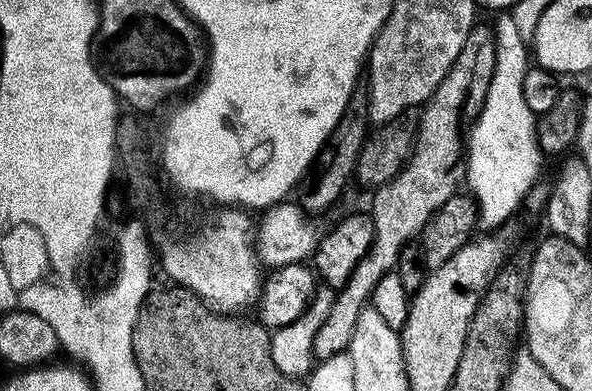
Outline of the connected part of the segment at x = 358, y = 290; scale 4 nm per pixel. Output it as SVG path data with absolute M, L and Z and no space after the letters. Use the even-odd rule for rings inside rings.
M475 25L469 32L469 36L465 36L465 48L461 48L457 60L453 60L453 68L449 68L445 80L437 84L429 101L422 107L423 115L418 115L417 137L411 159L396 178L374 191L375 199L371 202L369 213L371 219L375 221L375 242L371 245L371 251L361 260L361 264L353 268L353 276L344 284L343 289L335 294L333 308L329 316L325 316L325 324L321 324L317 337L313 339L313 352L319 362L342 354L350 347L353 340L353 328L357 328L357 316L361 316L361 312L368 309L373 288L377 288L377 280L381 280L381 276L392 273L396 269L398 254L408 243L414 243L422 235L425 224L433 216L433 212L437 212L437 208L441 208L445 200L460 193L465 182L465 126L463 130L463 122L470 123L478 118L485 104L485 96L489 92L489 84L493 80L493 68L496 64L494 25Z

